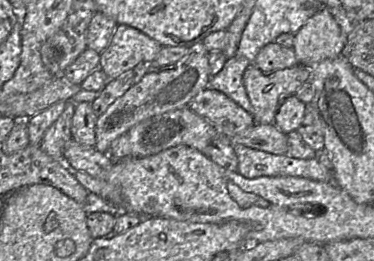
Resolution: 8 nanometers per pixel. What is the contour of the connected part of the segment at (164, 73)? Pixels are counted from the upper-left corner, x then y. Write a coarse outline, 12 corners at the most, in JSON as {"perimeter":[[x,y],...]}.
{"perimeter":[[190,46],[150,70],[97,118],[95,149],[188,108],[208,87],[209,52]]}

